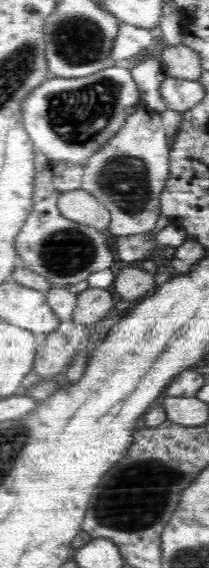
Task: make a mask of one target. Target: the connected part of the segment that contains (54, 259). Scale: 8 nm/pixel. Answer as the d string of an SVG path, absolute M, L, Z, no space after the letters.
M51 161L45 170L36 172L34 179L34 207L16 235L17 263L20 267L41 275L50 284L67 286L84 281L91 273L104 271L115 265L106 235L93 227L79 224L60 213L59 198L67 192L82 189L84 165L72 162Z

